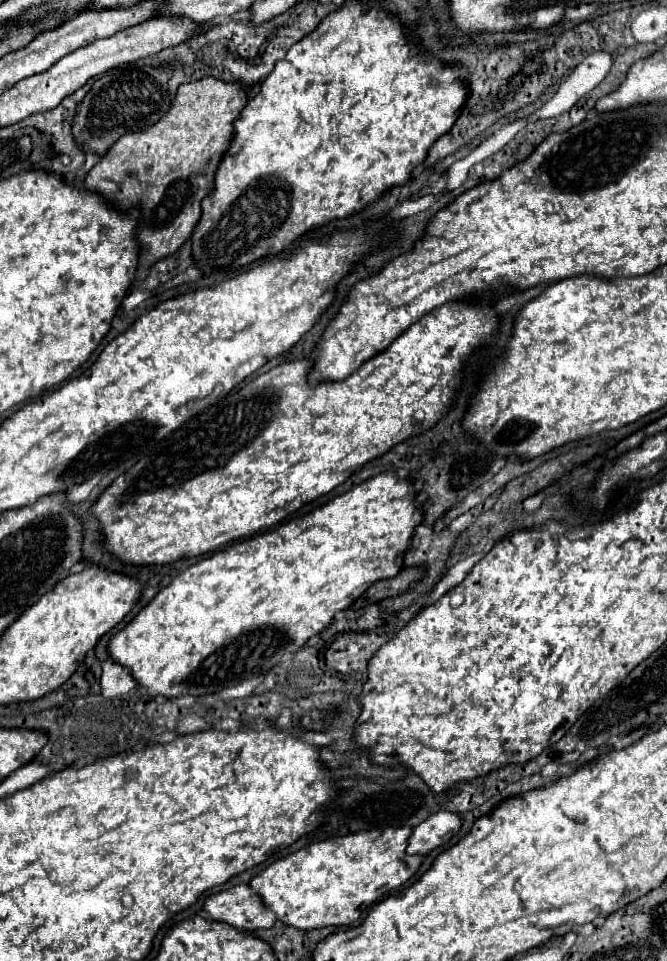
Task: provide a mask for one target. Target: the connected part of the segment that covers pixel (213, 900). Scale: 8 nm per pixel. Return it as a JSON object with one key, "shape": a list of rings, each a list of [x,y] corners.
{"shape":[[[235,885],[209,895],[203,909],[207,911],[209,919],[227,923],[239,931],[269,929],[277,921],[273,911],[263,907],[259,895],[253,893],[249,885]]]}

